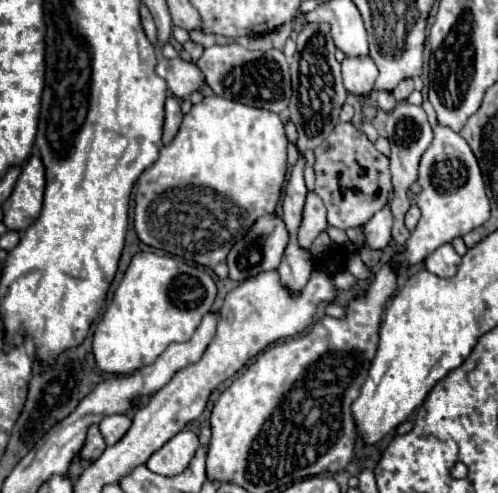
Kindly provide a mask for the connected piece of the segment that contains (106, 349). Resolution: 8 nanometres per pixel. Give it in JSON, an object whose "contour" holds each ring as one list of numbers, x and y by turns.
{"contour":[[138,252,96,326,92,344,96,362,100,362,104,372,118,376,152,364,168,344,192,338,202,316,212,308,214,298,216,284,204,268,190,266,172,256]]}

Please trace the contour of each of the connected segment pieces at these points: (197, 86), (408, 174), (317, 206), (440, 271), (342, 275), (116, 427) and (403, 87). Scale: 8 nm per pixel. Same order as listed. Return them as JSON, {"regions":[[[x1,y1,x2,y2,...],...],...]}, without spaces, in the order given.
{"regions":[[[160,58,156,74,164,78,168,90,182,100,188,98,192,92,202,92,202,86,206,84,202,70,194,62,182,58,172,58,172,60]],[[398,102,396,108,392,112,388,112,388,120,386,120,386,138,390,142,390,172,392,172,392,186,394,186,394,196,390,200,390,210,394,216,394,228,392,228,392,238,402,246,408,240,408,230,404,226,404,214,410,208,410,186,416,180,418,174,418,162,420,156,426,152,426,148,430,146,434,132,432,126,426,120,426,114,420,106,412,106,408,102]],[[310,192,306,196,306,206,304,206,304,214,302,214,302,224,296,232,298,236,298,246,302,250,310,250,312,246,312,240,322,232,326,230,328,224,326,224,326,208,324,204,320,202,320,198]],[[442,244,426,258,426,268,440,278,450,278,452,274,456,274,458,264,460,254,452,248,452,244]],[[342,269,334,277,334,284,340,290,352,290,356,284,356,278,347,270]],[[112,414,112,416,104,418,104,420,100,422,100,430,102,430,102,436,104,436,106,444,108,444,108,446,116,444,116,442,128,432,130,424,132,424,130,418,124,416,124,414]],[[402,80,402,82,394,88,392,94,394,94,396,100,406,100,412,90,414,90,414,82,412,82,412,80]]]}

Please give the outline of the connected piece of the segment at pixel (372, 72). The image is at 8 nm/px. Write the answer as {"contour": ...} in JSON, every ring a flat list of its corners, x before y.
{"contour":[[344,58,342,62,344,88,356,96,368,96,374,92,374,82,378,78,376,64,370,58]]}

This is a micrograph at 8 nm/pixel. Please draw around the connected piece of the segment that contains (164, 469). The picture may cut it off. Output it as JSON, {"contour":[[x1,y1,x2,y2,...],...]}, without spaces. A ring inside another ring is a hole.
{"contour":[[182,430,154,452,146,466,160,476,178,476,188,468,198,446,198,436,192,430]]}

